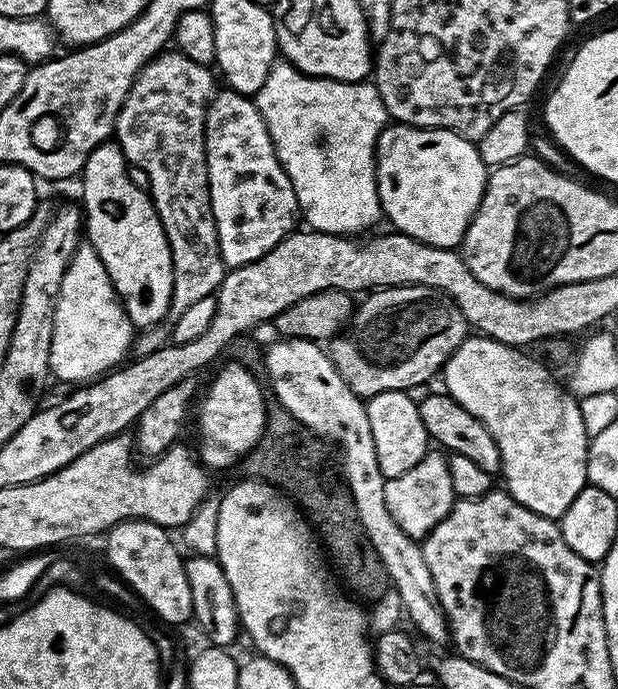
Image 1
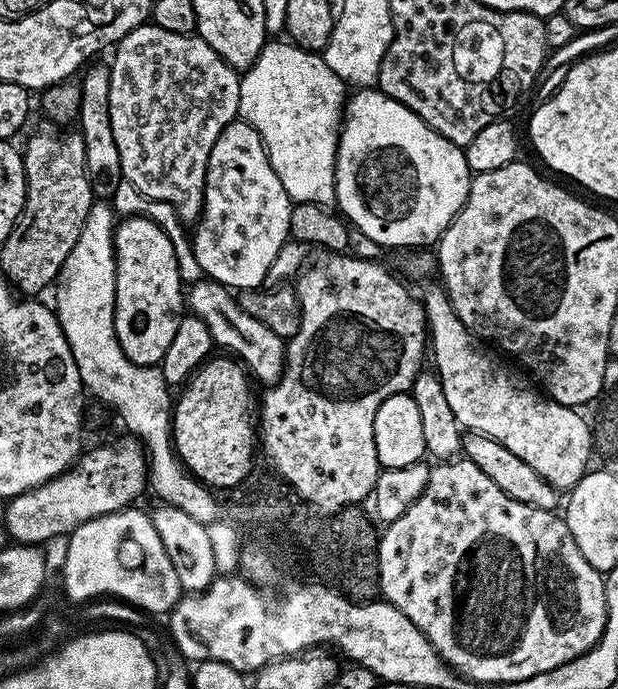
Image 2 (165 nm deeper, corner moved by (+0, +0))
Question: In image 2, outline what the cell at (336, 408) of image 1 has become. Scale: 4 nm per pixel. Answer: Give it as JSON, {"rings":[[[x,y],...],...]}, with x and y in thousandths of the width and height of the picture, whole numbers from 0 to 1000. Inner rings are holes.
{"rings":[[[324,403],[324,408],[320,408],[306,424],[303,419],[301,441],[307,448],[309,457],[317,459],[327,467],[333,467],[333,473],[343,486],[345,501],[356,504],[358,499],[359,504],[371,505],[367,509],[374,512],[409,547],[414,544],[416,549],[427,556],[427,560],[439,560],[453,550],[455,543],[460,540],[463,496],[450,485],[443,485],[443,479],[437,479],[432,473],[424,473],[424,467],[405,462],[405,456],[398,456],[398,450],[388,447],[387,434],[383,434],[371,419],[364,418],[362,414],[351,412],[346,406]]]}

